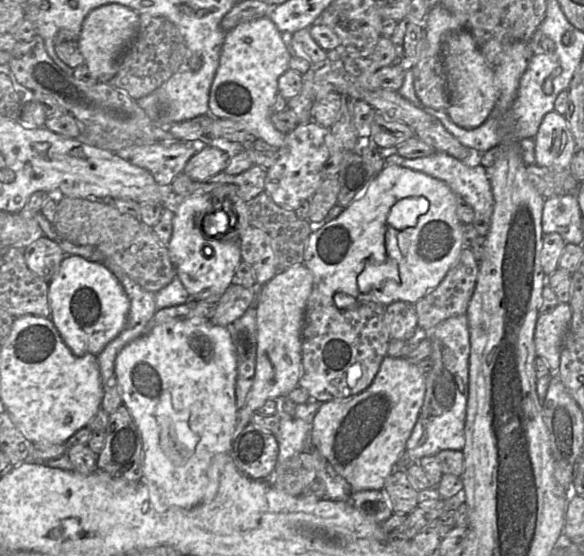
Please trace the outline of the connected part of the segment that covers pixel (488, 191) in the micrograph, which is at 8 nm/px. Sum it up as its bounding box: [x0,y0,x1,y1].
[384,151,494,237]

